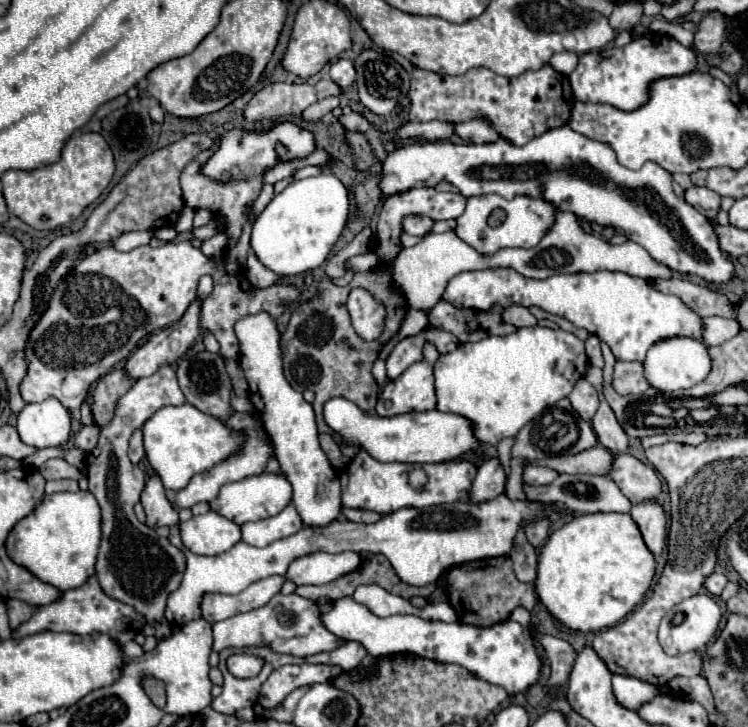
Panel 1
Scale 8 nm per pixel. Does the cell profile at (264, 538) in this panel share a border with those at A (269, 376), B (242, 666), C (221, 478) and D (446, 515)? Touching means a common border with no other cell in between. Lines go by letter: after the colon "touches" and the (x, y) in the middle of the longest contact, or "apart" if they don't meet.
A: touches (298, 514)
B: apart
C: apart
D: touches (272, 541)

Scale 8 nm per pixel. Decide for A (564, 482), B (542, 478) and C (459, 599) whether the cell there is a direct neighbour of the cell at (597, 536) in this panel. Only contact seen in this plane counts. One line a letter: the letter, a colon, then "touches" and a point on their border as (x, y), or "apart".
A: touches (600, 512)
B: apart
C: touches (536, 592)

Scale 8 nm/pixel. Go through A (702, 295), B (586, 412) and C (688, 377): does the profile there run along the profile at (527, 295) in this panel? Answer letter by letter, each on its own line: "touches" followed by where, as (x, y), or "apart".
A: touches (677, 297)
B: apart
C: touches (671, 337)

